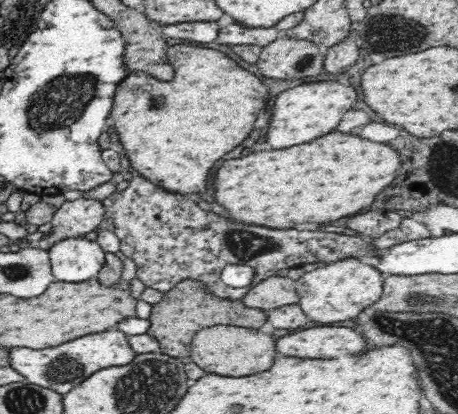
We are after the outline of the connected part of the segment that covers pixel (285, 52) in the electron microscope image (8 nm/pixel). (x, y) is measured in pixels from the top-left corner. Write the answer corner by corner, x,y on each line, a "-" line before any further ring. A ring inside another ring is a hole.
281,38
262,48
256,66
267,78
303,80
324,72
325,51
313,42

